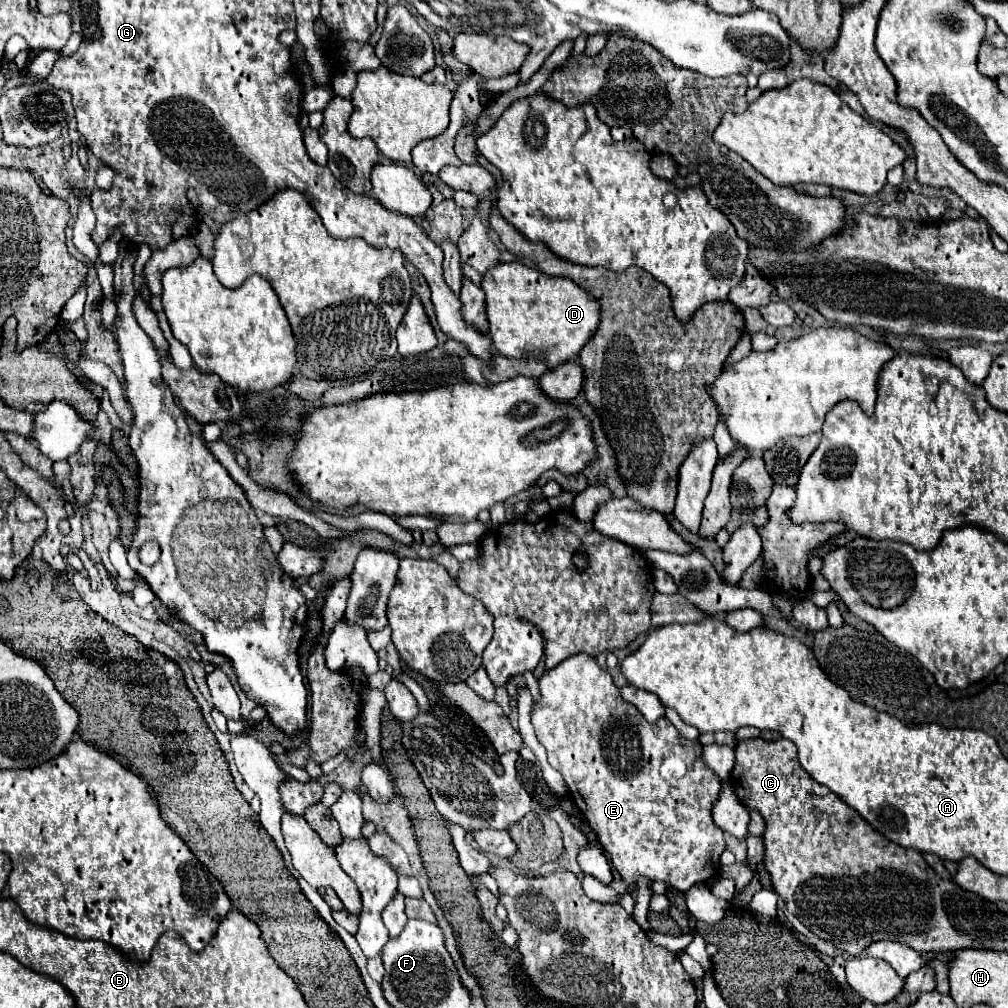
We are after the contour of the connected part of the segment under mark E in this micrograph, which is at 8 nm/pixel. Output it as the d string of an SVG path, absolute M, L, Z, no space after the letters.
M576 654L576 656L570 656L566 658L564 662L560 662L556 668L552 670L546 670L542 674L542 678L538 680L538 688L540 688L540 698L534 700L534 706L532 706L532 712L530 712L530 718L532 718L532 726L536 730L536 736L538 736L538 742L546 748L546 754L548 754L548 764L558 770L562 774L562 778L566 780L566 786L568 790L572 792L572 798L576 802L576 806L580 808L580 812L586 816L590 828L596 832L598 840L604 844L608 856L610 856L610 862L614 866L614 870L620 874L620 878L624 882L636 882L638 884L638 902L634 906L634 916L636 916L636 922L642 926L642 930L650 930L650 924L646 922L646 910L648 910L648 904L646 900L650 898L650 888L648 888L648 880L660 880L660 882L668 882L670 886L678 888L678 890L690 890L692 886L696 884L704 884L708 882L712 876L716 876L718 868L720 868L720 856L722 852L726 850L726 842L724 842L724 832L712 822L712 802L718 798L718 792L720 792L720 778L716 778L700 760L700 750L702 750L702 744L696 742L696 740L686 740L678 734L678 730L666 720L666 718L660 718L658 722L650 724L644 720L644 716L628 702L624 702L624 698L620 698L620 688L614 684L612 676L602 670L596 660L588 654Z

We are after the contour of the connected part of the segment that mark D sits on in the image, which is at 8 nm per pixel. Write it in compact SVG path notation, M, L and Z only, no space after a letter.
M520 262L496 264L492 272L486 272L482 276L480 288L486 294L486 316L490 322L490 338L494 342L494 348L506 358L536 356L538 360L548 360L548 368L554 368L560 362L578 356L582 346L594 334L600 320L600 310L596 300L580 286L576 286L570 278L552 278Z

